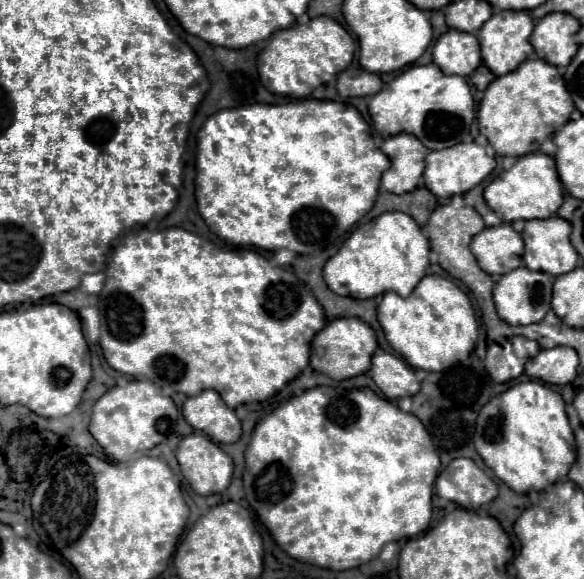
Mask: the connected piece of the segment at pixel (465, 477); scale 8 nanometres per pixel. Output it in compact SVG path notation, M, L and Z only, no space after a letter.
M456 458L440 472L436 494L466 510L476 510L498 496L498 486L470 458Z

